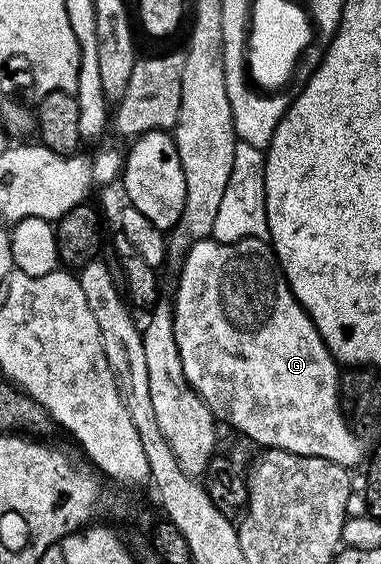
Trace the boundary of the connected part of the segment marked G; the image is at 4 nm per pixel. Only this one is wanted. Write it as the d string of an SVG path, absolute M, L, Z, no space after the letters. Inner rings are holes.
M246 238L238 242L218 242L214 239L196 240L183 253L180 264L180 277L176 280L176 301L170 305L172 321L174 322L174 338L178 342L178 354L182 358L182 370L190 382L193 390L202 397L206 406L212 411L213 416L221 425L229 424L237 428L244 436L249 436L256 444L261 444L261 449L277 448L278 450L292 451L298 455L308 455L314 458L329 459L330 462L341 464L342 467L352 470L360 459L363 461L364 444L352 433L352 428L347 424L345 413L342 411L342 401L338 391L338 364L314 326L306 310L296 300L296 295L290 290L280 263L276 261L268 240L255 240Z

